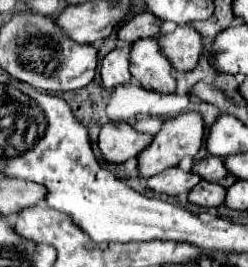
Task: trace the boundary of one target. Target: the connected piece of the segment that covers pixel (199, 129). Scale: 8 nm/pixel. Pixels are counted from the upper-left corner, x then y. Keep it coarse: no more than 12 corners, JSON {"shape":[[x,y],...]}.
{"shape":[[195,111],[167,119],[139,155],[141,177],[195,157],[205,123]]}

